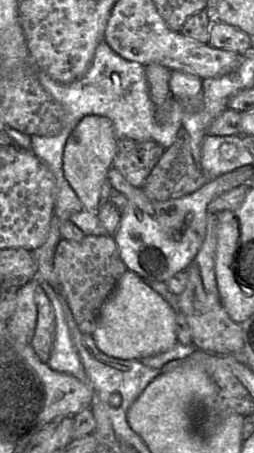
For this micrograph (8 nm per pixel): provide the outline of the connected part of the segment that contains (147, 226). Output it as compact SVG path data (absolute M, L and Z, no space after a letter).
M115 168L109 169L107 181L114 191L125 195L128 201L119 227L113 236L127 270L135 273L146 282L166 283L175 274L186 269L194 261L203 244L207 226L207 205L216 197L215 194L209 194L207 183L199 190L182 198L154 201L148 198L141 188L131 185Z

